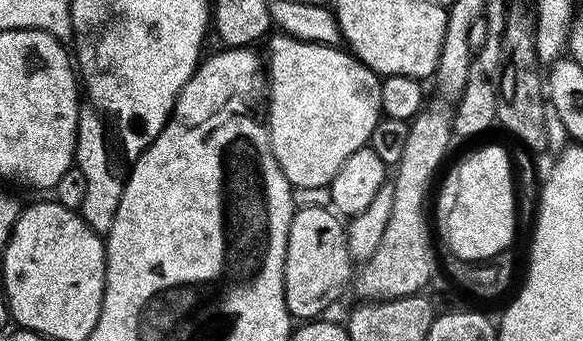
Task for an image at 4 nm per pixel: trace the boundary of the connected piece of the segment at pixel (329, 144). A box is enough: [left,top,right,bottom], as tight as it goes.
[269,41,381,191]

